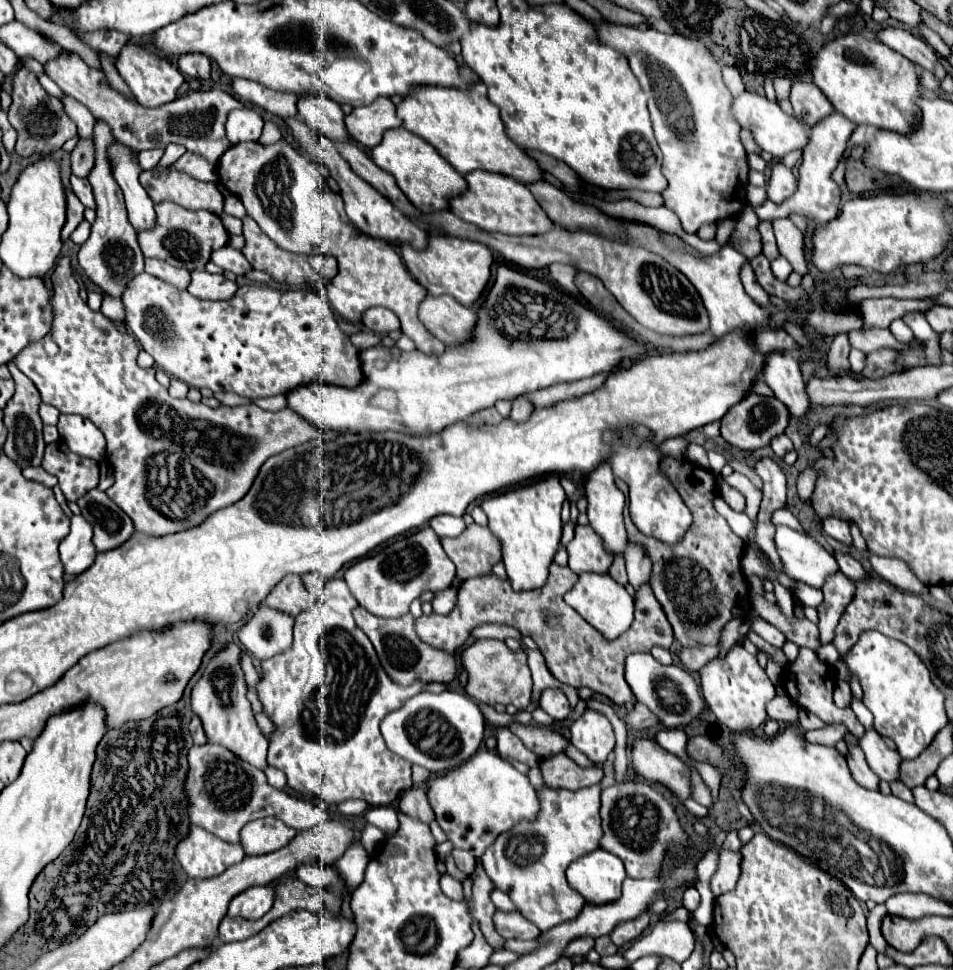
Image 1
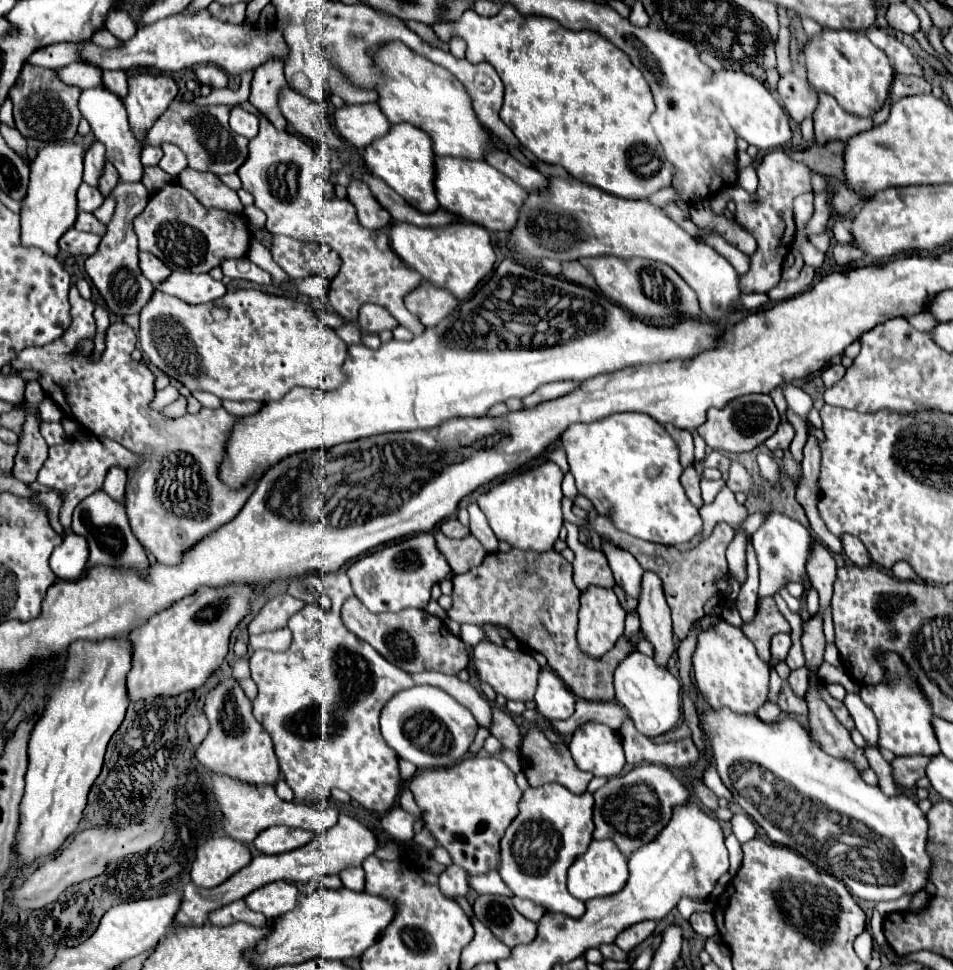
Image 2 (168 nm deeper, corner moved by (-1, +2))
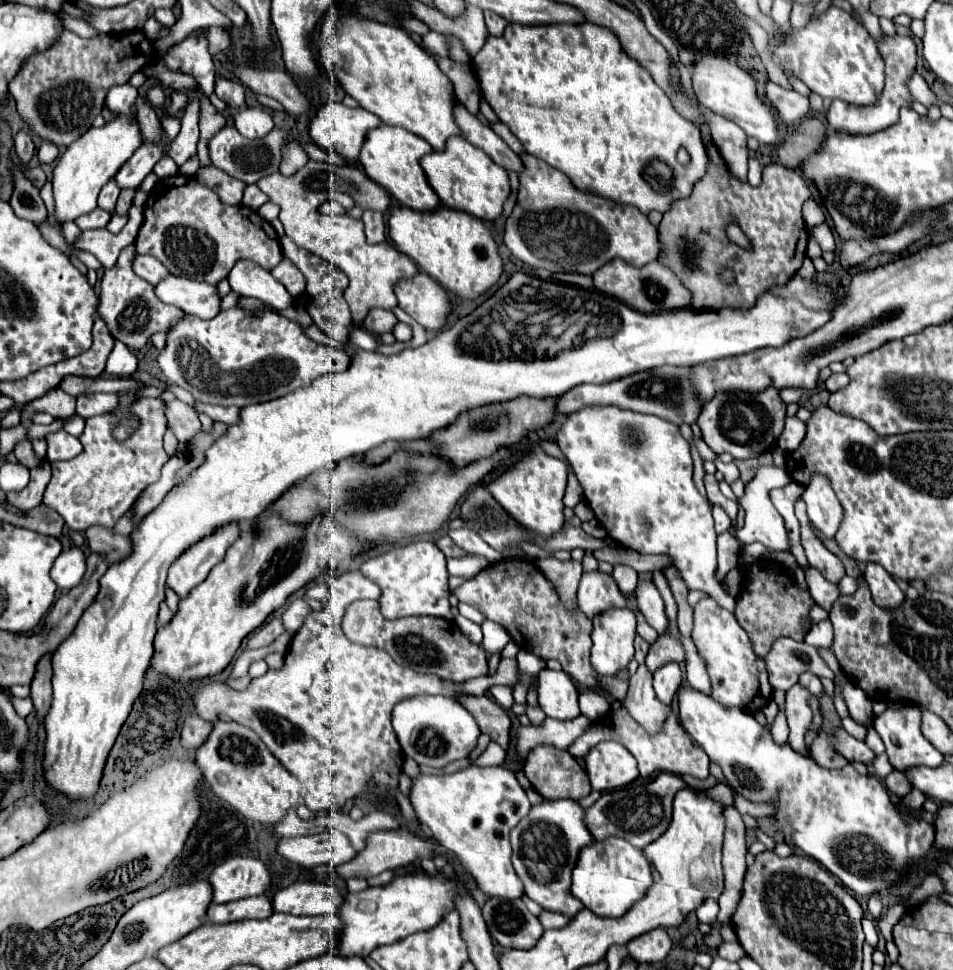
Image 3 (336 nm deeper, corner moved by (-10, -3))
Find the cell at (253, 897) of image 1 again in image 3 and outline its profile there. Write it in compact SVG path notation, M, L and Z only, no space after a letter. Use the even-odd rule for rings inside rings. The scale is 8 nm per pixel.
M296 881L272 897L274 911L290 915L334 915L340 903L342 895L322 881Z

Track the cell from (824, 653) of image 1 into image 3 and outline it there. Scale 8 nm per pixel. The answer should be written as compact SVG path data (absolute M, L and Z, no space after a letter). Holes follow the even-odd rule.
M800 683L792 685L786 691L786 717L788 717L789 736L791 747L800 753L807 752L804 737L810 723L812 723L812 709L810 709L810 693Z

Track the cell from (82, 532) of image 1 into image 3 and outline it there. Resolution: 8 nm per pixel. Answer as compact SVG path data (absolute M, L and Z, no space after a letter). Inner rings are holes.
M76 545L70 547L68 551L60 553L52 565L52 571L50 571L54 583L66 591L76 587L82 581L84 573L86 573L86 555Z

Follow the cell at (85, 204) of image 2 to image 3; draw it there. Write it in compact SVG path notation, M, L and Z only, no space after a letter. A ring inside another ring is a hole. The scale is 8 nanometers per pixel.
M94 209L94 211L90 211L90 213L86 213L86 215L82 215L82 217L78 217L76 219L76 225L80 227L80 229L98 229L98 227L106 227L106 223L110 221L110 213L106 213L104 209Z

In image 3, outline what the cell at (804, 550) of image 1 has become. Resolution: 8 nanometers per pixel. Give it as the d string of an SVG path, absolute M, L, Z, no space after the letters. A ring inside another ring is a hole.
M760 467L758 469L756 477L746 485L744 497L738 499L740 505L746 511L746 525L736 531L738 539L754 539L754 541L760 541L762 545L766 545L768 551L774 551L774 553L790 553L790 547L792 545L788 541L788 533L786 533L786 527L784 527L784 519L782 519L782 515L776 511L776 507L768 499L768 491L770 489L784 487L790 481L792 479L790 479L790 475L788 475L786 469L778 469L778 467Z

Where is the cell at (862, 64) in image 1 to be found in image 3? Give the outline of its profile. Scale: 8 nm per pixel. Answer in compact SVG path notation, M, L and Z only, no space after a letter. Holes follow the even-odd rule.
M830 7L802 29L790 29L784 43L774 49L782 67L798 75L814 93L830 99L866 107L876 105L884 89L884 61L870 33L854 17L838 7Z

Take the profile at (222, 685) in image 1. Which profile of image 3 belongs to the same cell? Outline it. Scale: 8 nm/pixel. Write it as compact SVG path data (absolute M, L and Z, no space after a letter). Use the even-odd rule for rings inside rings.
M216 721L208 741L196 751L196 763L214 793L248 819L276 823L290 807L300 803L300 781L284 765L278 765L278 759L266 749L264 741L258 741L258 735L244 725Z

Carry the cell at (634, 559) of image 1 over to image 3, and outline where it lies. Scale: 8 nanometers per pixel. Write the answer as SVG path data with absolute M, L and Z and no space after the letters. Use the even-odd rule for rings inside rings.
M670 661L670 663L664 663L656 673L654 673L654 691L656 691L656 695L658 695L658 699L662 701L662 703L672 703L672 699L674 699L674 695L676 695L676 689L678 689L678 685L680 685L680 681L682 681L682 677L680 677L682 673L680 673L680 667L678 667L678 663L674 663L674 661Z

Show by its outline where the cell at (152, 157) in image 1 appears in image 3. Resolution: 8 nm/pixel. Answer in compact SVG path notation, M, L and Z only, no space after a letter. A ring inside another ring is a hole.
M164 155L164 157L154 165L154 173L156 173L160 179L166 179L166 177L170 177L170 175L176 175L176 173L178 173L178 167L176 167L176 163L174 163L168 155Z

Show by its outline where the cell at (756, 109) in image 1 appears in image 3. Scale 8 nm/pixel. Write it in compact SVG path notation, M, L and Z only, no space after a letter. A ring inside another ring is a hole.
M702 57L692 67L692 83L702 105L734 121L744 129L748 137L754 137L756 141L766 145L778 143L778 123L774 119L774 109L764 101L764 97L758 95L756 81L744 69L728 63L724 57Z

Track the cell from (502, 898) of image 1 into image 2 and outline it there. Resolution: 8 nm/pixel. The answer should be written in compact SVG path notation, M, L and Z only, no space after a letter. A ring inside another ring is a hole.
M515 896L515 898L513 898L513 904L515 904L517 912L521 912L525 918L529 918L529 920L533 920L533 922L539 922L539 920L543 918L543 914L545 914L545 908L533 904L531 900L523 900L523 898L517 898L517 896Z

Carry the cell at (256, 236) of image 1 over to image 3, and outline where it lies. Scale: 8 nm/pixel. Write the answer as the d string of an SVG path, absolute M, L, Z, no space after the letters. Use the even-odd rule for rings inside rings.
M282 237L282 249L292 259L292 263L304 273L306 277L306 293L316 297L328 289L344 291L348 287L348 277L328 261L322 261L310 251L304 251L294 245L292 239Z

